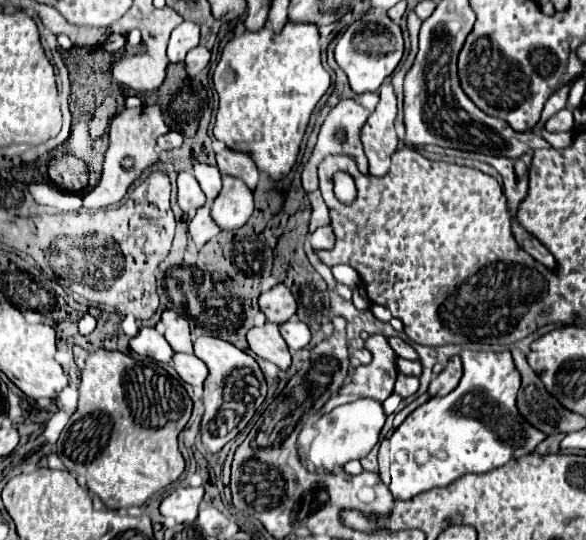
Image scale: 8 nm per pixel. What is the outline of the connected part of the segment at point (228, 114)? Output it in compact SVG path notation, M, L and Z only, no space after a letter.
M287 22L281 34L275 34L267 26L259 32L241 34L223 48L221 60L213 72L213 86L219 94L219 110L215 116L213 136L225 142L227 148L249 154L259 172L267 172L271 182L279 182L295 166L311 112L327 92L329 84L329 74L321 66L317 26Z

